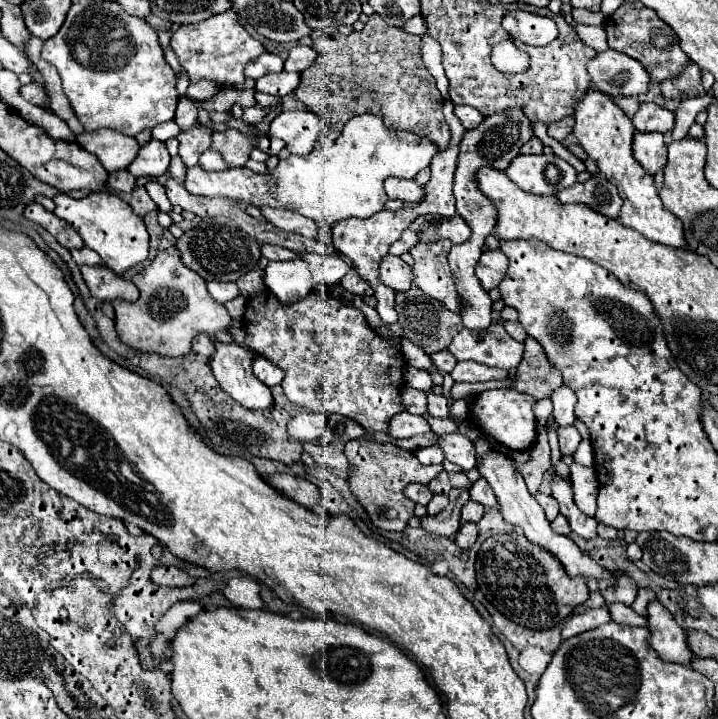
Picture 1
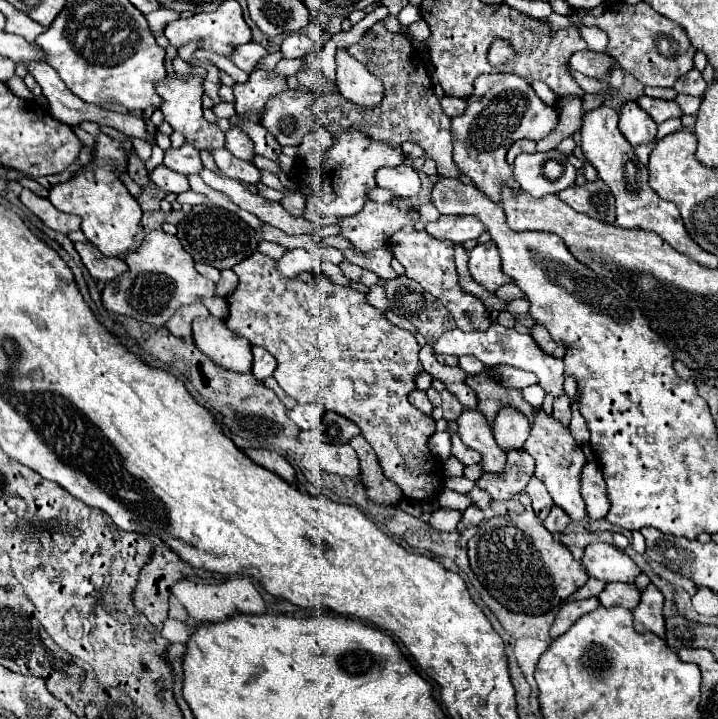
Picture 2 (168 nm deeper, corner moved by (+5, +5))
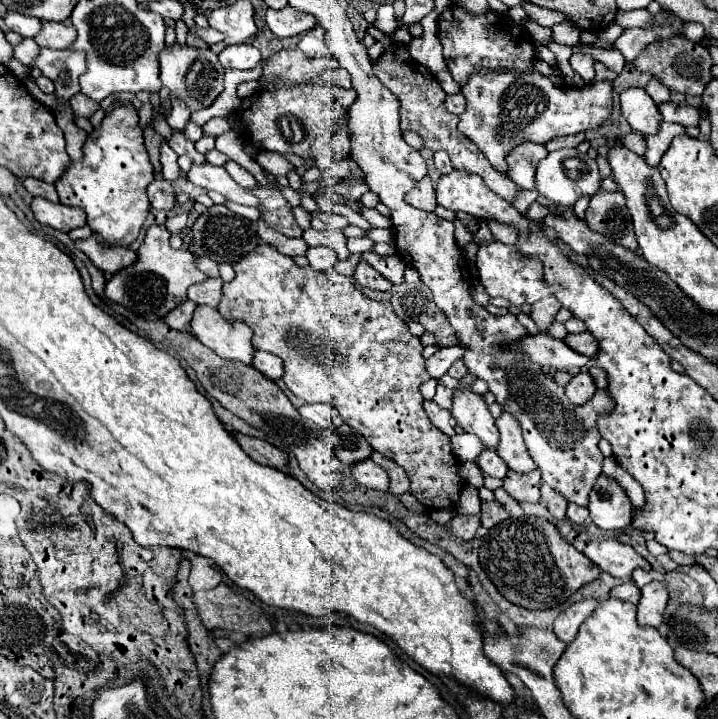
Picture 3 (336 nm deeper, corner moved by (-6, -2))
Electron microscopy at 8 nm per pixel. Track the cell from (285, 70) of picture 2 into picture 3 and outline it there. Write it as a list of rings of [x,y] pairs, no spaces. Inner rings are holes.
[[[342,68],[323,72],[323,74],[321,74],[321,80],[323,80],[323,82],[327,82],[327,84],[335,84],[345,89],[352,88],[350,75]]]

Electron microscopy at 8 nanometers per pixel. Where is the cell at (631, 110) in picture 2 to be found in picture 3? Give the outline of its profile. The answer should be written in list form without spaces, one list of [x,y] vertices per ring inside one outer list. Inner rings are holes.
[[[627,88],[621,94],[621,112],[623,118],[635,132],[657,134],[661,124],[661,112],[645,88]]]

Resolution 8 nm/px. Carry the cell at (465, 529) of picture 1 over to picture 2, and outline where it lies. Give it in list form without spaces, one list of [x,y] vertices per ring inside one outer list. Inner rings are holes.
[[[470,505],[464,513],[462,513],[462,525],[464,527],[474,527],[474,525],[478,525],[480,521],[482,521],[482,511],[476,507],[476,505]]]

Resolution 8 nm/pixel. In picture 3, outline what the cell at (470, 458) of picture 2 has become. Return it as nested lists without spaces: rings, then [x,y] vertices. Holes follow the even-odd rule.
[[[485,450],[479,458],[477,458],[477,466],[487,474],[487,476],[495,476],[495,478],[505,478],[509,472],[509,466],[499,458],[499,454],[495,450]]]

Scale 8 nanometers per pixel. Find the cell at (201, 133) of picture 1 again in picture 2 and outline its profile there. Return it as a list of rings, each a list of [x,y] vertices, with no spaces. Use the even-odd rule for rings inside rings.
[[[168,75],[164,79],[164,83],[160,83],[156,87],[158,95],[164,99],[164,105],[162,105],[162,113],[164,113],[164,119],[170,123],[170,127],[178,133],[184,135],[186,143],[194,145],[198,151],[202,149],[218,149],[218,147],[224,147],[224,133],[208,123],[202,115],[202,79],[200,77],[188,77],[188,79],[180,79],[178,75]]]

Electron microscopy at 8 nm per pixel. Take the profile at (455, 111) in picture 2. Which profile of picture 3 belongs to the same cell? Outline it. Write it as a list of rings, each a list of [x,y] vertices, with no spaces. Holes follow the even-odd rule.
[[[447,94],[445,96],[445,106],[451,114],[461,114],[465,110],[465,98],[461,94]]]

